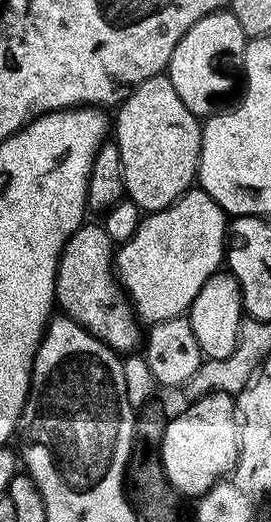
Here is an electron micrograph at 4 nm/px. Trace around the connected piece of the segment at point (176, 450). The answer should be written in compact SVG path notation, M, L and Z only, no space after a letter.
M207 393L190 400L190 405L178 417L170 416L165 423L165 437L161 440L161 458L167 479L182 498L199 499L212 485L229 476L241 455L241 423L231 393Z

